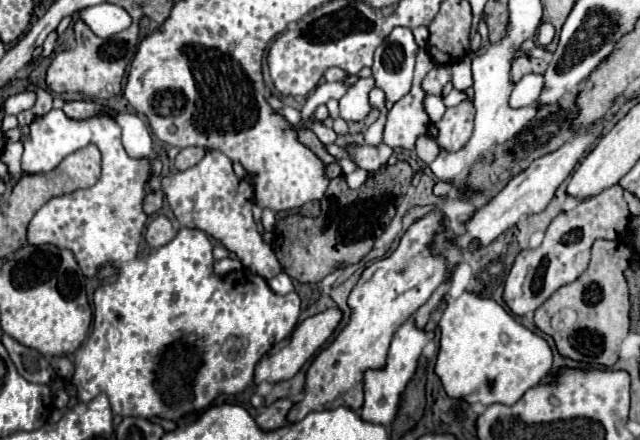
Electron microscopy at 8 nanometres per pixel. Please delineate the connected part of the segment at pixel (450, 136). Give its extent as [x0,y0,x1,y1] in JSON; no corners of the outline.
[435,101,475,151]

